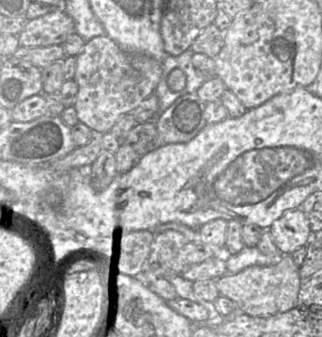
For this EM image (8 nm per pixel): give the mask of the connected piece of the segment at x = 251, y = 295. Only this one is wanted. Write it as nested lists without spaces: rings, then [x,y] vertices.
[[[284,255],[276,264],[251,266],[236,274],[227,273],[215,280],[219,294],[231,299],[239,313],[250,316],[272,316],[295,308],[301,282],[299,266],[291,255]]]

